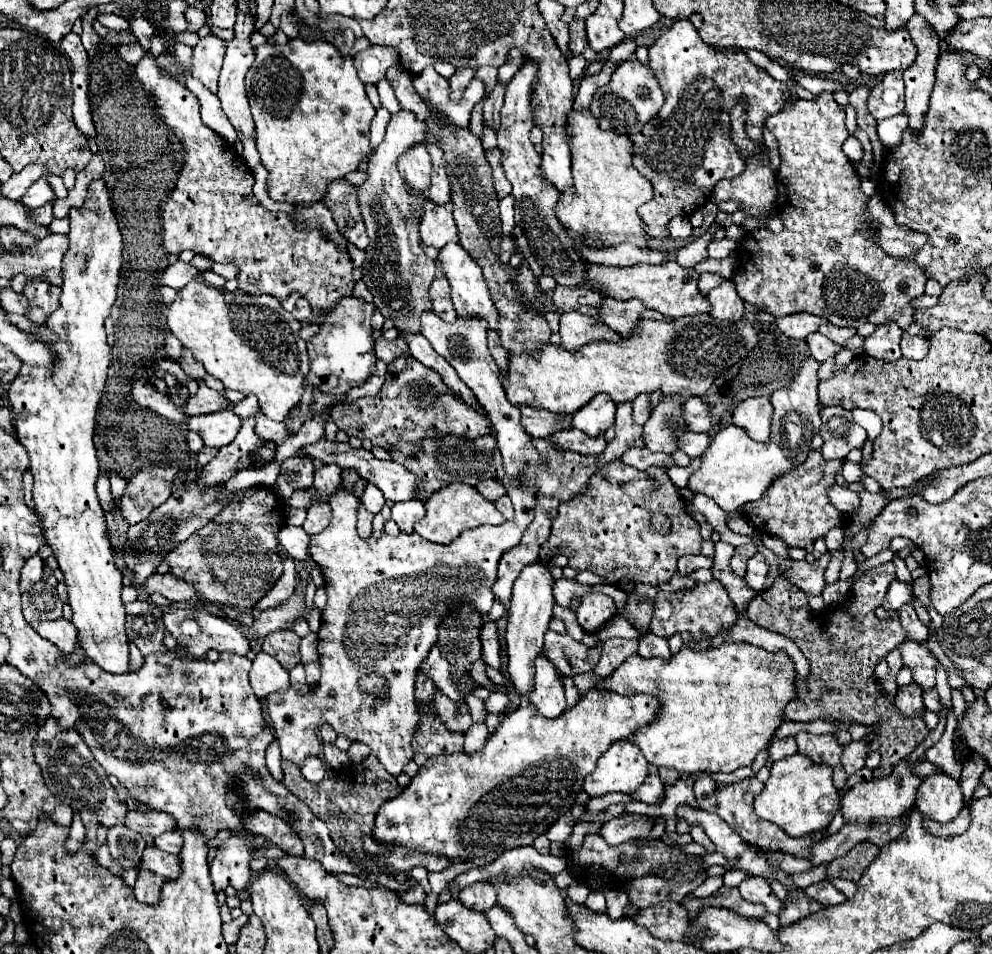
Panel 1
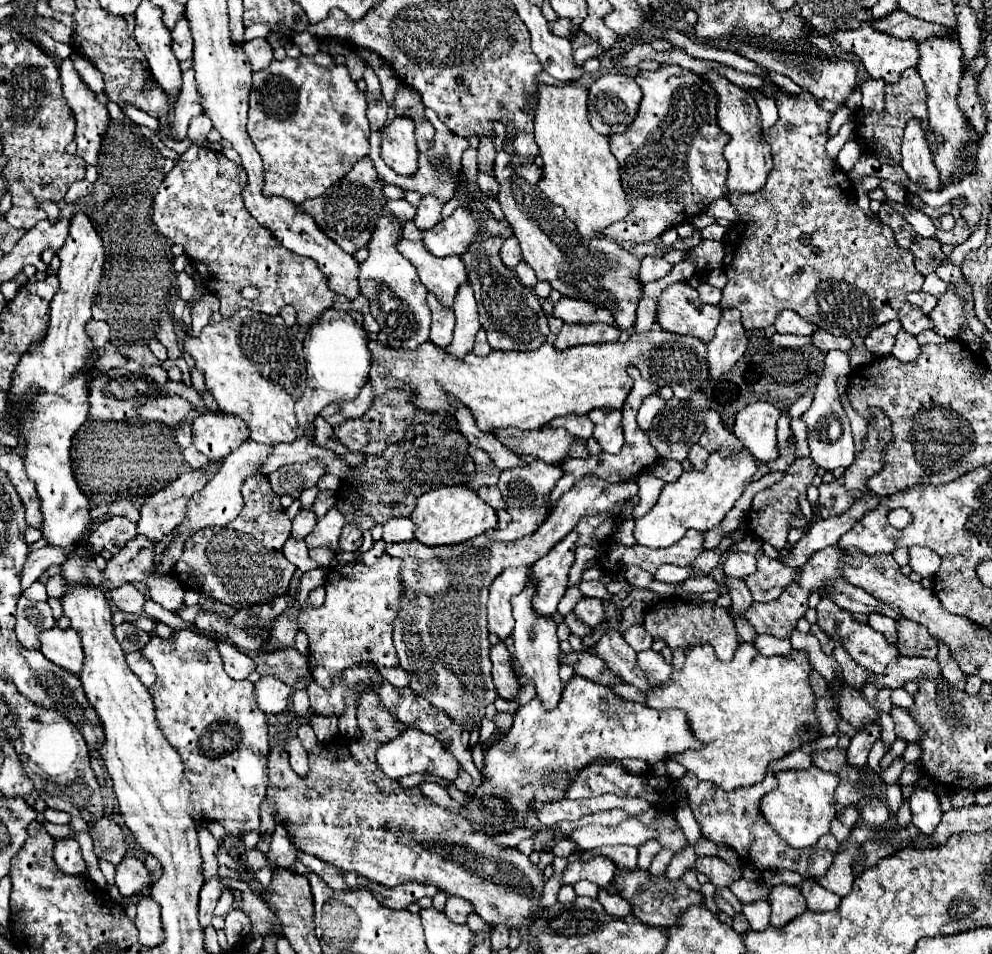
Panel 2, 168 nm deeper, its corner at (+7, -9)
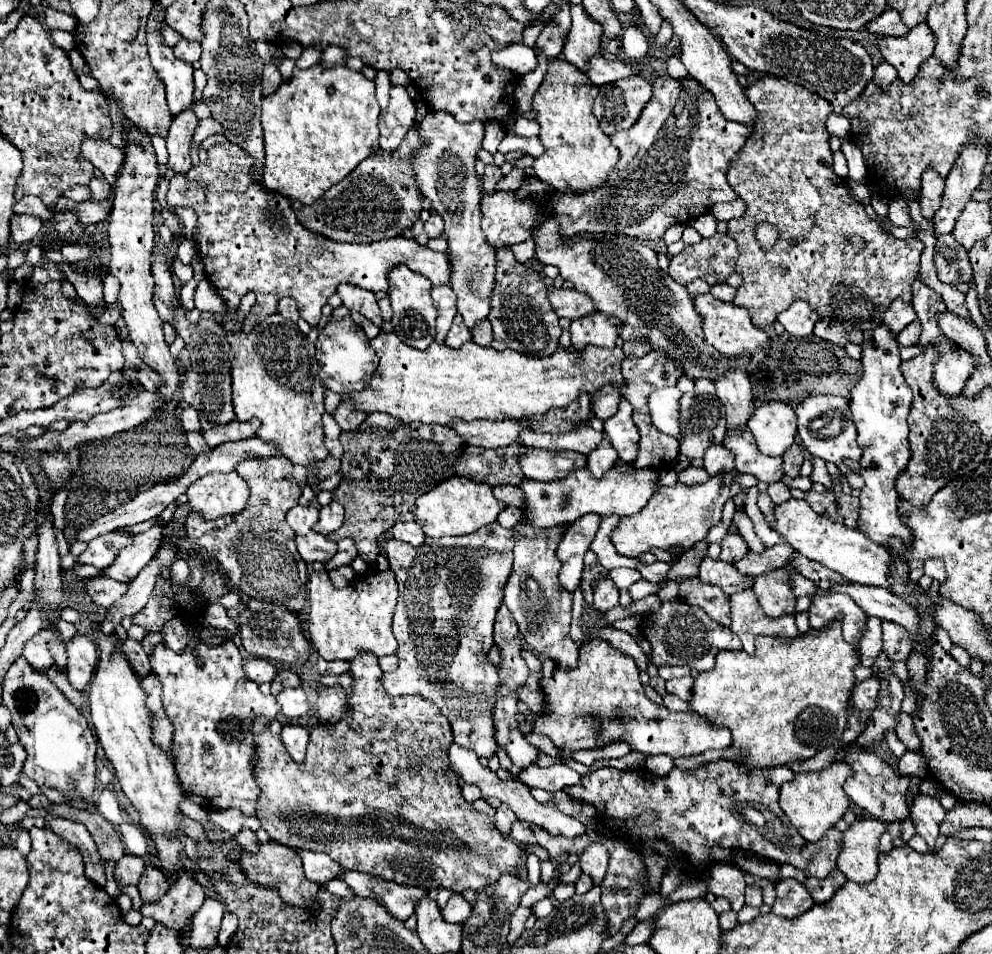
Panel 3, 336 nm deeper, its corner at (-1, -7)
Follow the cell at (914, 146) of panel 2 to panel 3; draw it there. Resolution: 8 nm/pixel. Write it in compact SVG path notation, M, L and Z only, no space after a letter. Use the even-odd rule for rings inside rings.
M928 169L922 175L922 189L920 189L920 205L922 205L922 215L926 219L932 219L934 213L940 209L942 203L942 193L946 189L946 179L938 175L936 171Z

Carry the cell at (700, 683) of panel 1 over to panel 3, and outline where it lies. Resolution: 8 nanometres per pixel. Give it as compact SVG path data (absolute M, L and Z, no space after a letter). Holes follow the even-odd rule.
M832 623L828 631L810 631L802 639L784 643L778 643L772 637L756 637L754 655L744 651L720 651L716 657L716 667L712 671L700 673L694 679L688 705L694 713L710 717L712 727L732 731L732 747L744 751L744 759L736 761L736 765L746 773L756 769L772 769L774 765L806 761L838 741L846 729L844 707L856 683L852 671L860 663L854 651L856 649L850 643L844 643L840 623Z

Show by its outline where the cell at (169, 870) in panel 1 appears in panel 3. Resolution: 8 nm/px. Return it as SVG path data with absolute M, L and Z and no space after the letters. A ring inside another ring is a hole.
M124 855L118 863L116 863L116 871L114 877L120 885L138 885L142 873L144 873L144 861L136 855Z

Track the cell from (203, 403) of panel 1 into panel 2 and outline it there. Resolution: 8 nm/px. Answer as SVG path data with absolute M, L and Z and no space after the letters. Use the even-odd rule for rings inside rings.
M152 397L136 405L138 417L146 421L162 421L166 425L180 425L190 413L190 403L182 397Z

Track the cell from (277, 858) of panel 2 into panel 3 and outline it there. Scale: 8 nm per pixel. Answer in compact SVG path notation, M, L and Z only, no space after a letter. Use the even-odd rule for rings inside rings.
M298 849L298 855L302 857L306 877L316 881L316 883L320 883L320 885L324 885L330 879L334 879L338 875L338 871L342 869L326 853L314 853L314 851Z

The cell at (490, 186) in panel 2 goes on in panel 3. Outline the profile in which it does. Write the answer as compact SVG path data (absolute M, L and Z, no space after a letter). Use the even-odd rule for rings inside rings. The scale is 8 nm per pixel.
M512 169L498 181L498 191L516 191L516 187L520 187L520 179L524 179L524 171Z

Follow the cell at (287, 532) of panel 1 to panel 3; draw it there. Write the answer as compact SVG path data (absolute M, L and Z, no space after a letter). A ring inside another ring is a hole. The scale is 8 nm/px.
M310 531L306 537L296 537L296 547L306 563L314 563L314 561L328 563L338 549L336 543L332 543L330 539L326 539L316 531Z

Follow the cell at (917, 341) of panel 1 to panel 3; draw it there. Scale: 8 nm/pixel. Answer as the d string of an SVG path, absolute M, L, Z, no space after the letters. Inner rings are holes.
M918 319L914 323L910 323L904 331L900 331L900 335L896 335L896 341L902 347L918 345L918 339L920 339L920 321Z

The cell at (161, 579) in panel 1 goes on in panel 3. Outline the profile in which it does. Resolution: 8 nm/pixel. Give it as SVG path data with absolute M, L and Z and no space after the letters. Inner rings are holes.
M96 577L96 579L88 581L86 589L98 607L108 609L128 593L128 583L118 583L110 577Z

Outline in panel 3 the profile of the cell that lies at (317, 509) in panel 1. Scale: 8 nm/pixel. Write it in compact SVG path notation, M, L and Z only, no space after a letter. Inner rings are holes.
M296 505L286 513L286 521L294 529L296 535L308 535L308 531L318 521L318 509L314 505L308 505L308 507Z

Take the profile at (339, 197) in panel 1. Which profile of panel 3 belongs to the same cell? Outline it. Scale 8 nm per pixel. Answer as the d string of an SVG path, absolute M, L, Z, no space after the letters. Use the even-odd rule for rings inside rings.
M412 129L396 153L378 151L370 155L352 175L342 179L336 187L330 187L316 203L292 203L296 219L312 233L338 243L372 243L400 235L402 229L412 227L422 211L422 195L416 191L416 183L412 183L412 171L408 171L408 155L412 155L416 143L420 143L420 137L416 129Z

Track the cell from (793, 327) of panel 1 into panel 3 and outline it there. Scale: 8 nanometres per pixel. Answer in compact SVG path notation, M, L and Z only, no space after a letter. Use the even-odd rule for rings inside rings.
M794 301L786 311L782 311L778 315L778 321L784 325L784 329L796 337L812 335L818 319L820 317L816 315L816 311L806 301Z

